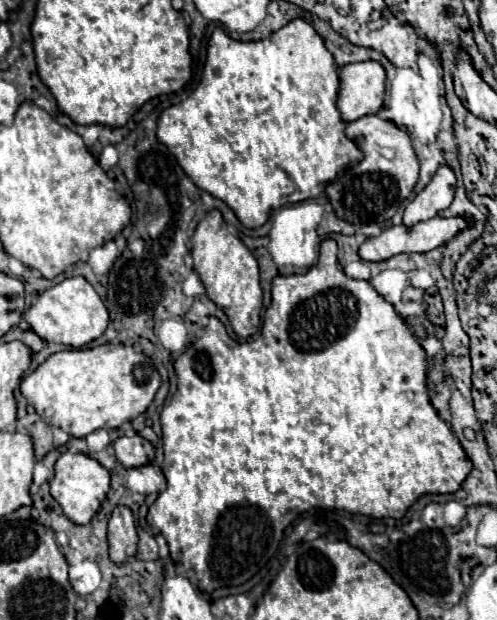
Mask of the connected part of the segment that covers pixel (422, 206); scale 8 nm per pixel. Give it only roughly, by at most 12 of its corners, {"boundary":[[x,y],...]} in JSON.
{"boundary":[[439,166],[433,180],[411,200],[405,226],[447,210],[455,194],[455,174]]}

